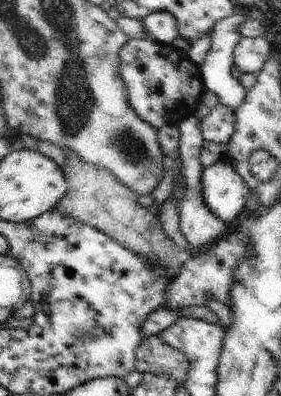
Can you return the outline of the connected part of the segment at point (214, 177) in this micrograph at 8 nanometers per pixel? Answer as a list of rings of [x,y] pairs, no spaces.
[[[227,159],[202,172],[202,196],[206,206],[228,226],[232,227],[245,214],[250,193],[245,179]]]

